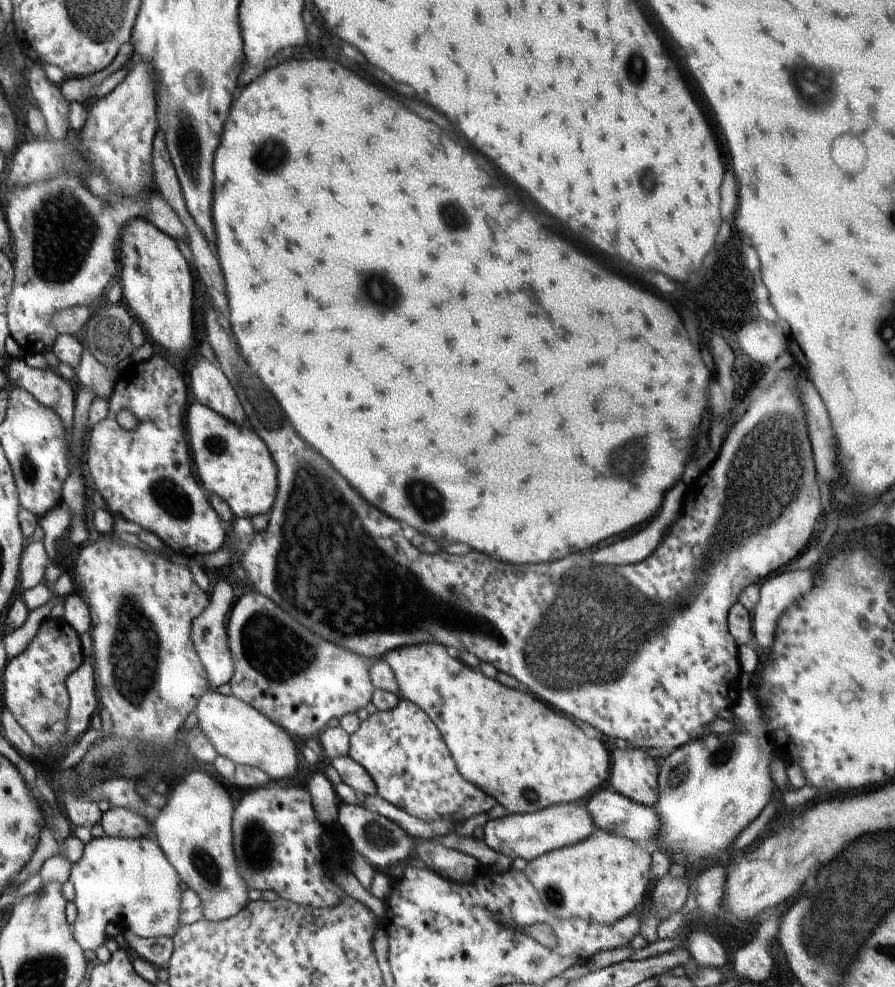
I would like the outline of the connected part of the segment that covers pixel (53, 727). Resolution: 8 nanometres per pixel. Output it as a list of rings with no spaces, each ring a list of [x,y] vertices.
[[[47,618],[40,624],[38,634],[28,648],[10,659],[2,674],[2,702],[30,735],[35,748],[52,748],[60,744],[66,732],[70,697],[66,690],[66,678],[83,662],[79,634],[64,620]]]

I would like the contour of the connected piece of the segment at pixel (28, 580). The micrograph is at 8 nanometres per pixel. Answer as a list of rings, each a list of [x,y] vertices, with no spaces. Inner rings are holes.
[[[27,541],[20,558],[20,586],[24,590],[32,590],[35,586],[45,582],[44,570],[51,564],[47,554],[47,542]]]

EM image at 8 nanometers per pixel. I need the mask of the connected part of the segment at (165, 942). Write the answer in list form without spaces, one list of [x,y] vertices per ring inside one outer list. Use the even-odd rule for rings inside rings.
[[[123,932],[126,946],[130,946],[138,956],[149,962],[155,968],[166,966],[170,960],[173,952],[173,942],[171,938],[140,938],[134,936],[132,932]]]

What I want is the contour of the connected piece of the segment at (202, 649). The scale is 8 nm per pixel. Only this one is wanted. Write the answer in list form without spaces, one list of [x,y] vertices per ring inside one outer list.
[[[222,598],[222,604],[214,600],[208,608],[192,620],[192,644],[208,676],[212,689],[230,682],[234,672],[234,664],[228,646],[226,617],[231,613],[232,604]]]

